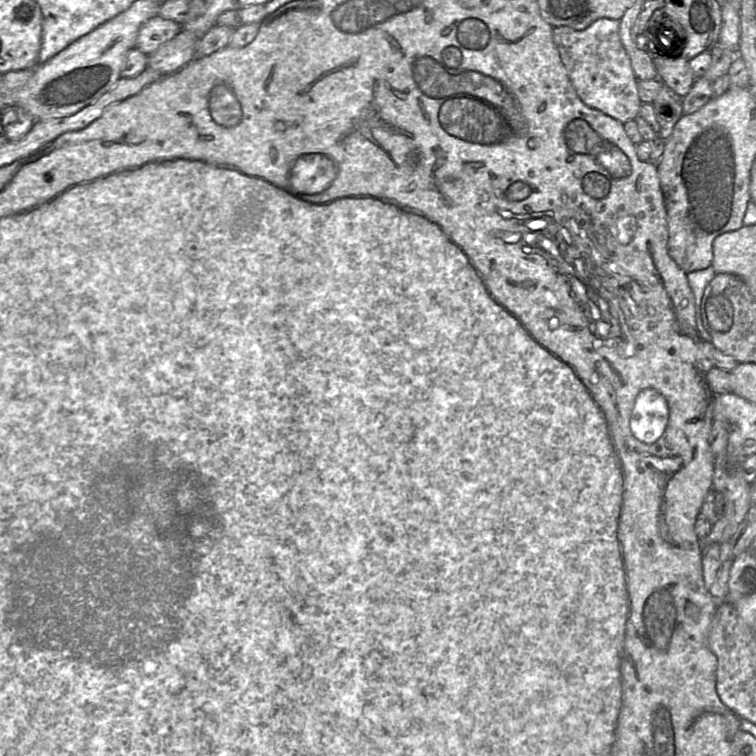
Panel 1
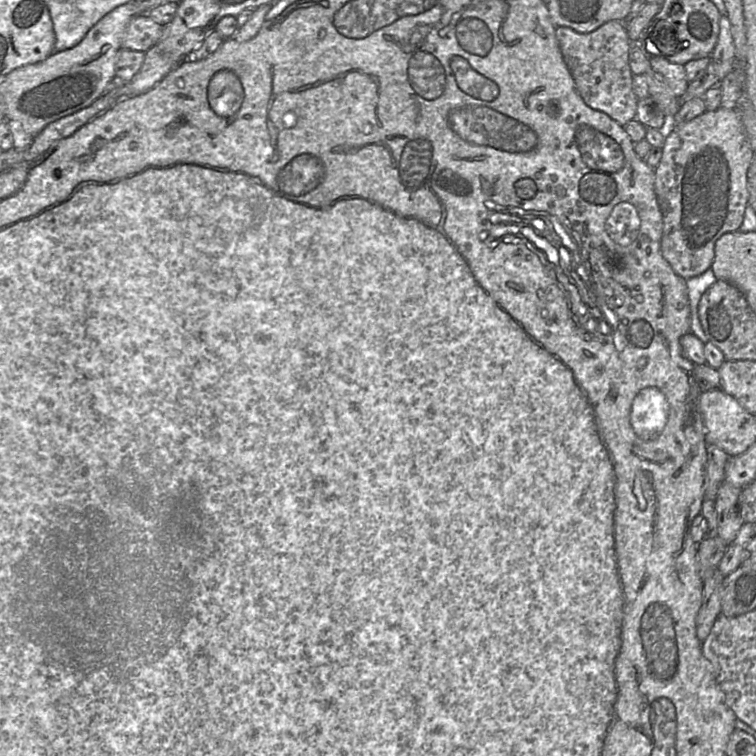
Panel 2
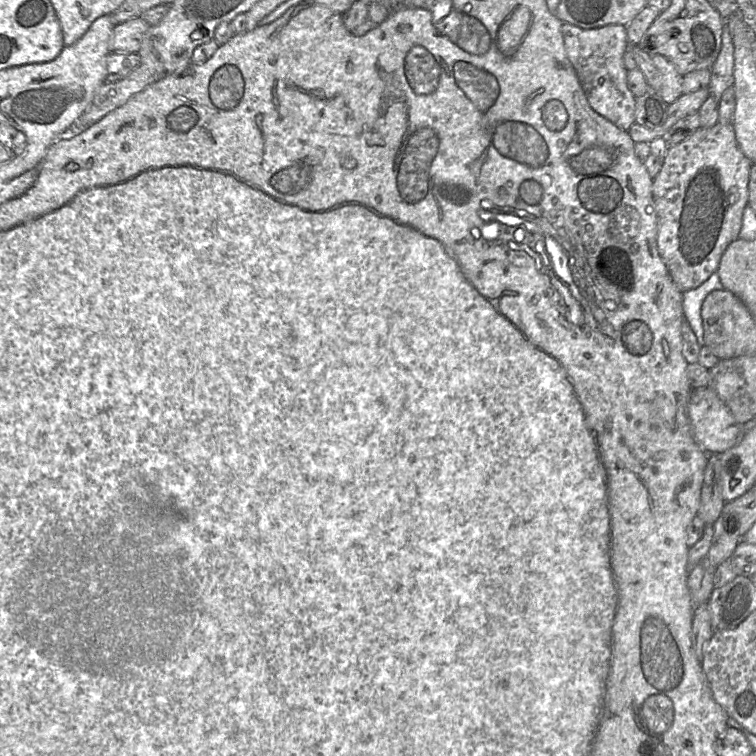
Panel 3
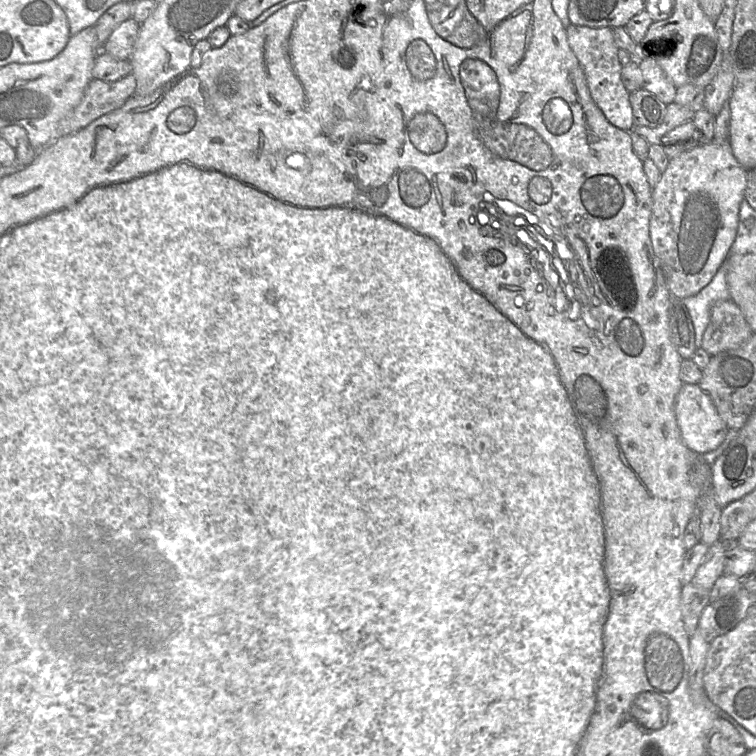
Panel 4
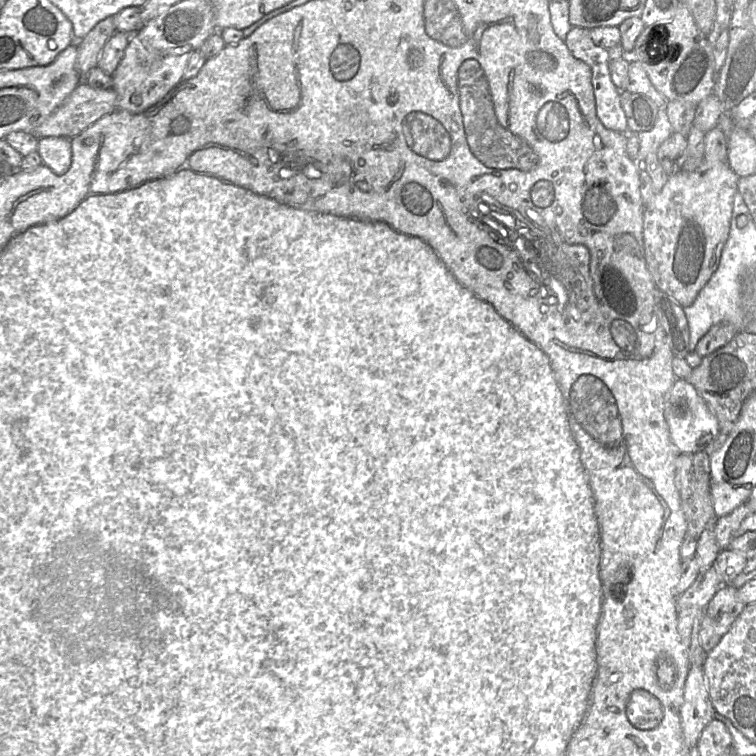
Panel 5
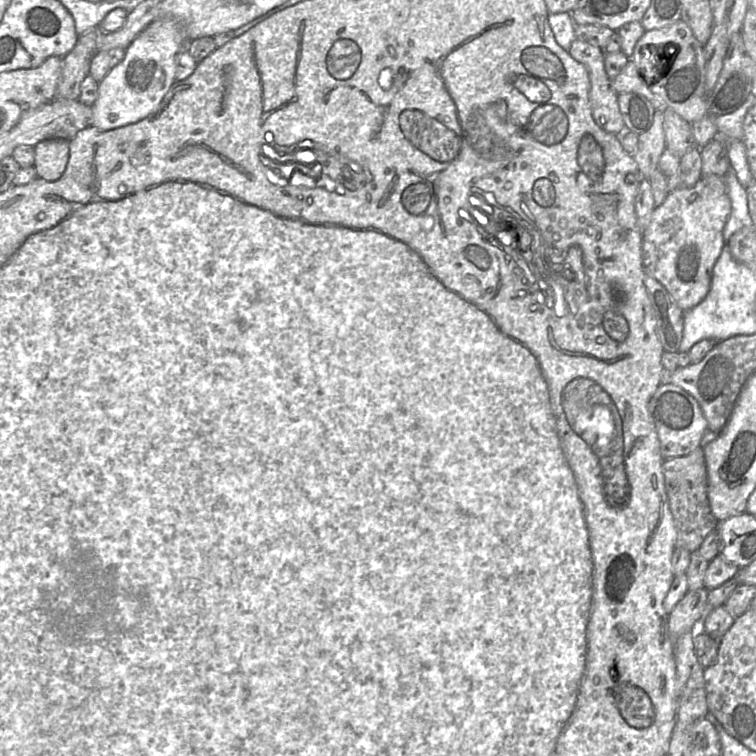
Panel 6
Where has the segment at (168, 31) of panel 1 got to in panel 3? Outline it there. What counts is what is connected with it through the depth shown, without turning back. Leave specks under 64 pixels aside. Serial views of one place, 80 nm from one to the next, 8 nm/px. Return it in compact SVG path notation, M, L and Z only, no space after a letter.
M140 17L117 25L112 34L111 52L137 53L150 25Z

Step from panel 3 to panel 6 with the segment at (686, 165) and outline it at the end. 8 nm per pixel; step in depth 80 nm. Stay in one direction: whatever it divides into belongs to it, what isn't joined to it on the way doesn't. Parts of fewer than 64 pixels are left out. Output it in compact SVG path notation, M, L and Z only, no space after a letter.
M717 175L701 177L699 181L692 187L680 186L670 191L665 200L663 201L663 203L654 209L650 223L643 232L642 256L645 271L648 272L668 291L668 293L670 294L674 302L677 304L677 306L684 312L698 305L709 292L712 271L722 251L723 229L728 220L730 211L731 211L731 202L727 194L727 188L724 181L724 177Z

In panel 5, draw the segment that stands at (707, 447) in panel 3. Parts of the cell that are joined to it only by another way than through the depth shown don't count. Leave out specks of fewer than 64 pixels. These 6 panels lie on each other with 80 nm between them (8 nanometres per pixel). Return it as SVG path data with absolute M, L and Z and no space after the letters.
M676 379L667 393L664 401L664 418L671 440L680 454L702 451L720 434L716 417L710 412L695 387L684 379Z

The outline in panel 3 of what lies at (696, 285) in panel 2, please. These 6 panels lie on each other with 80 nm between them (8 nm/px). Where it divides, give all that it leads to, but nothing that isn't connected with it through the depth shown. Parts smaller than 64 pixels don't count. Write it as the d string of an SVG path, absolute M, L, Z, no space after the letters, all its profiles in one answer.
M714 272L697 288L683 292L682 306L685 320L694 332L698 344L704 346L704 330L701 318L701 307L705 297L714 290L724 289L719 275Z

